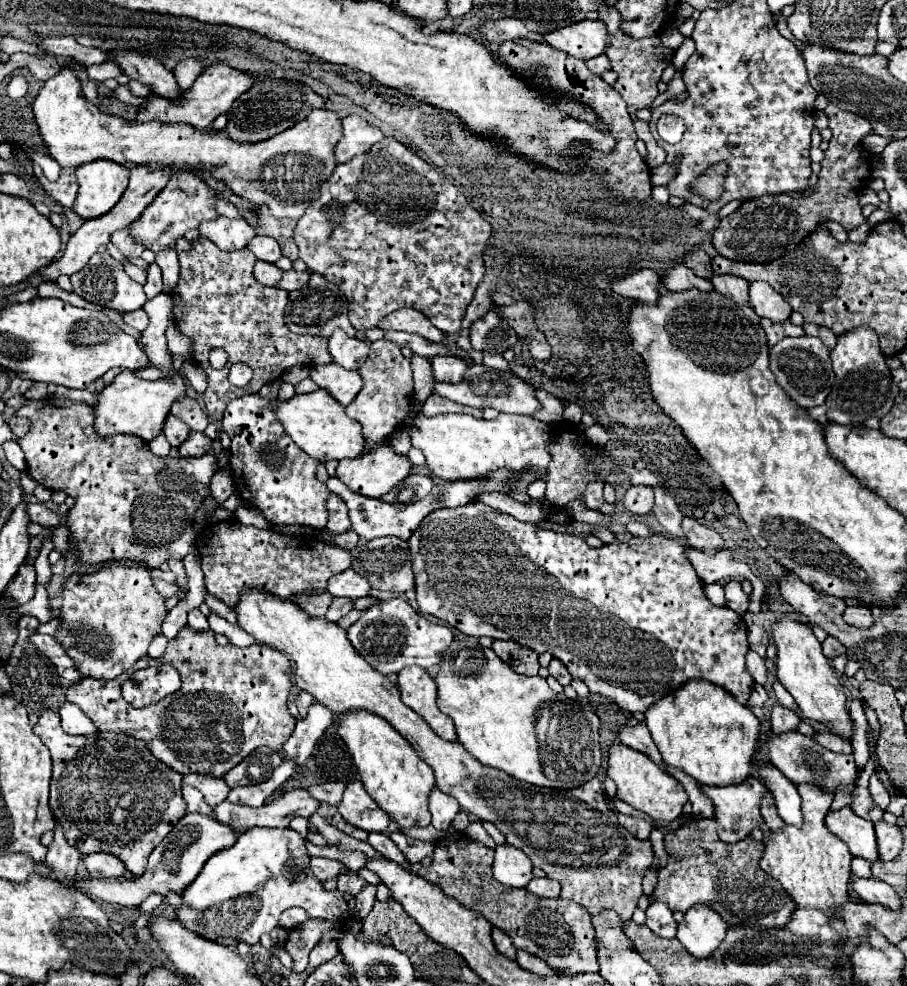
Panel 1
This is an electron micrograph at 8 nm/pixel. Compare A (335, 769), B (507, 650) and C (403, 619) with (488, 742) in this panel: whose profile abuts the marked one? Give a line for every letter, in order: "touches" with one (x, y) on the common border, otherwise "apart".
A: apart
B: touches (510, 664)
C: touches (445, 651)

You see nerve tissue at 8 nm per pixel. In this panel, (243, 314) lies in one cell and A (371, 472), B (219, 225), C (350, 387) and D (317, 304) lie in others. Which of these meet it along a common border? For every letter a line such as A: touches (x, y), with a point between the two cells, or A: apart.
A: apart
B: touches (219, 247)
C: touches (322, 364)
D: touches (293, 331)

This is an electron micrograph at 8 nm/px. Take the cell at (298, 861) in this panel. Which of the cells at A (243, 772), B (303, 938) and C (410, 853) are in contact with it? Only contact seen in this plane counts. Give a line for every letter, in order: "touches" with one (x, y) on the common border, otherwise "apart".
A: apart
B: touches (326, 919)
C: apart

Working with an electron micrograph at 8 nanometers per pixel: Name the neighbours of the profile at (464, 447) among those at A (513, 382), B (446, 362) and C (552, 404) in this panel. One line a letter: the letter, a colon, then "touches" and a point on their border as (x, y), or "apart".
A: touches (515, 413)
B: apart
C: touches (540, 420)

